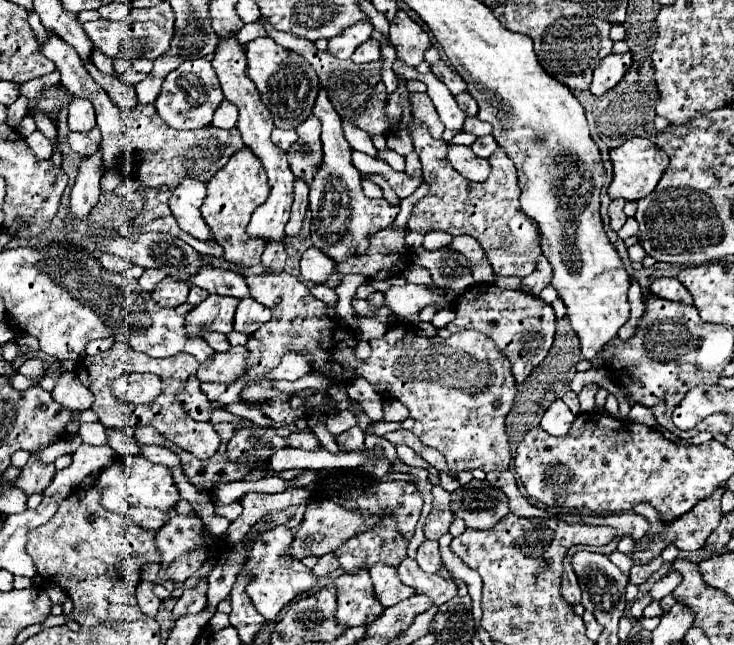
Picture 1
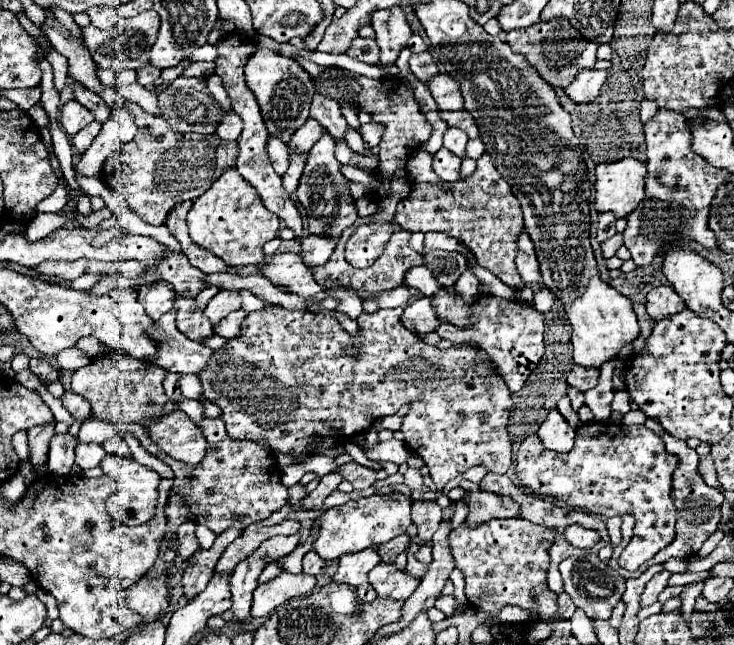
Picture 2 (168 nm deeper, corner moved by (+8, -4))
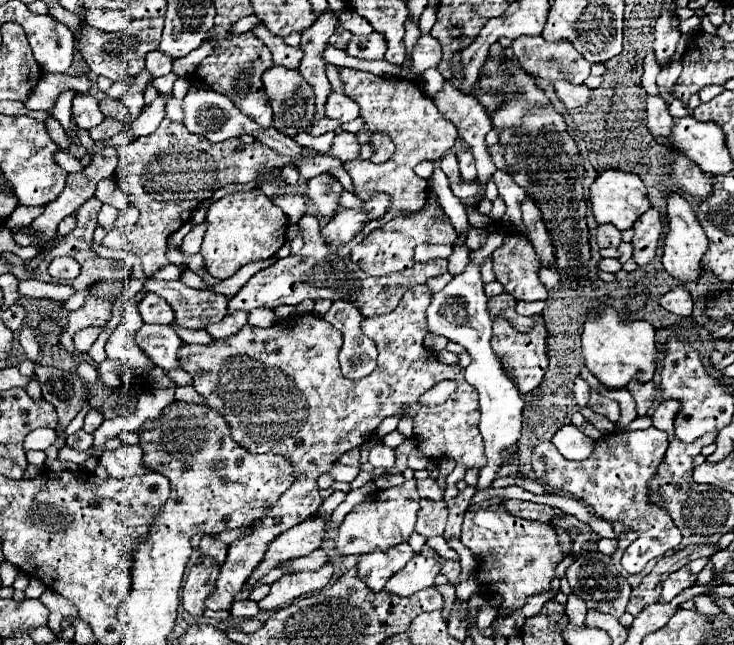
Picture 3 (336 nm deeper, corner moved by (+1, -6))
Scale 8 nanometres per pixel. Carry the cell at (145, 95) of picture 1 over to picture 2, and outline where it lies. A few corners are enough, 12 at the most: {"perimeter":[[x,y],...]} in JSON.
{"perimeter":[[159,68],[137,70],[137,82],[145,88],[153,86],[161,76]]}

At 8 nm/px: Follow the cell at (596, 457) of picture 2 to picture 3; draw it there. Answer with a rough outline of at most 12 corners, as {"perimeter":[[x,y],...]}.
{"perimeter":[[666,432],[604,434],[582,462],[550,442],[536,480],[634,528],[622,566],[638,574],[682,534],[648,502]]}

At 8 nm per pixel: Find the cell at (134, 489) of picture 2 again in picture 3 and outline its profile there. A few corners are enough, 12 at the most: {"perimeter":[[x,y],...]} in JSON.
{"perimeter":[[122,444],[104,450],[100,464],[114,478],[150,472],[142,466],[142,448]]}

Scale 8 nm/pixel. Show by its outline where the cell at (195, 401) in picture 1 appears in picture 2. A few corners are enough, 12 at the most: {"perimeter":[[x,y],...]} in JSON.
{"perimeter":[[167,374],[163,388],[169,400],[181,396],[181,374]]}

